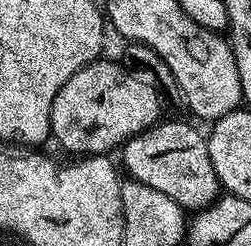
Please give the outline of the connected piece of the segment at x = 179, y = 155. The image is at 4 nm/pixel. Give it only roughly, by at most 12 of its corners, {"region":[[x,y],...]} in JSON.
{"region":[[158,120],[120,150],[124,172],[186,211],[222,192],[209,143]]}

